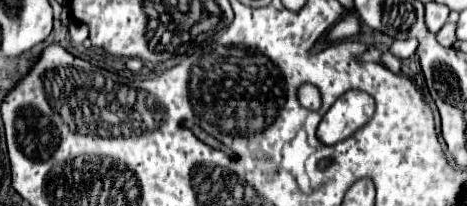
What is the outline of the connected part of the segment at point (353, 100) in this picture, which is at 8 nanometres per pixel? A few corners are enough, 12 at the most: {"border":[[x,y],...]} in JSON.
{"border":[[346,91],[318,125],[318,139],[334,145],[362,127],[374,101]]}

